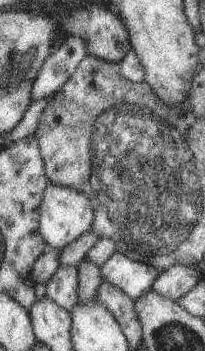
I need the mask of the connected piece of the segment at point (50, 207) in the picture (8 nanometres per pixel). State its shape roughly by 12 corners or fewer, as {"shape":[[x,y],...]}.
{"shape":[[56,185],[44,192],[39,228],[62,250],[93,227],[86,192]]}

